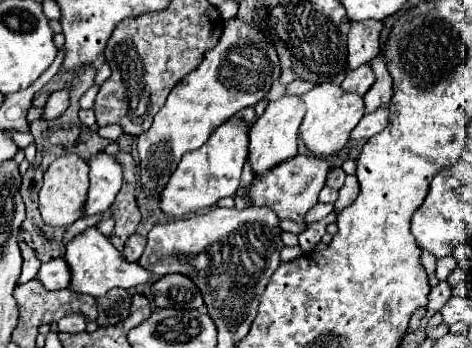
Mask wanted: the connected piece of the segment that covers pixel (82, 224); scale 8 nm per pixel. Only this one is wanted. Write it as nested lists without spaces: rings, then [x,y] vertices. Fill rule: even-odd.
[[[103,214],[93,215],[90,217],[84,217],[73,223],[66,231],[62,243],[66,245],[70,242],[76,235],[80,234],[82,231],[86,230],[88,227],[92,227],[98,224],[103,217]]]

